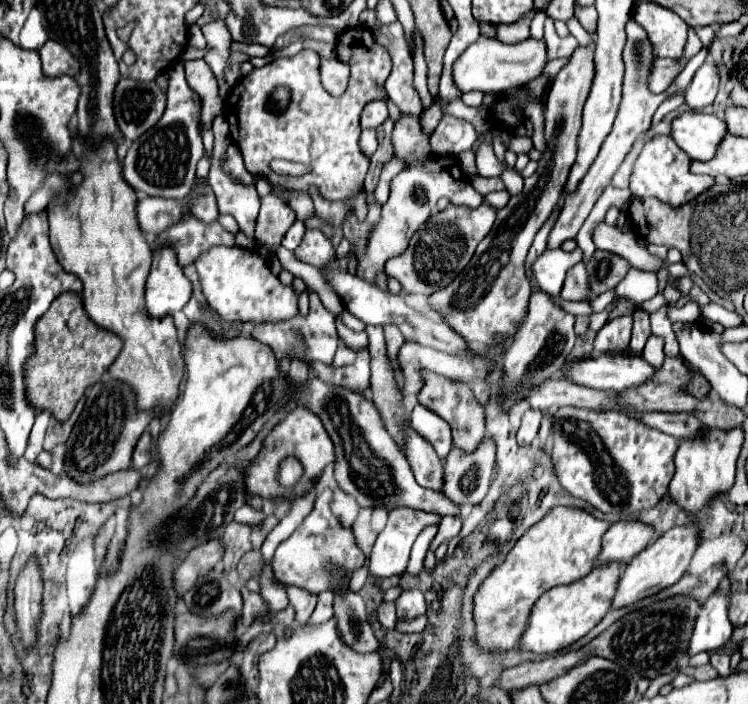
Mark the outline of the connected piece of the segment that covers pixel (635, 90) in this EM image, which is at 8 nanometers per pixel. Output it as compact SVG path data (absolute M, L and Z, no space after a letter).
M630 19L626 24L626 46L624 46L624 64L626 64L626 74L624 74L624 86L622 86L622 102L620 102L620 110L614 122L612 132L608 134L608 138L604 140L598 158L594 160L594 164L590 166L588 174L582 178L582 182L578 184L578 188L570 194L566 194L564 198L564 208L550 232L548 238L548 248L560 248L562 242L566 240L574 240L576 232L582 228L584 220L588 218L590 210L594 208L600 192L610 184L612 174L618 170L618 166L622 164L624 156L630 152L634 140L646 132L652 124L652 116L656 112L656 108L666 100L666 96L656 96L648 90L648 76L652 70L652 60L654 60L654 52L652 52L652 42L648 40L648 36L644 34L644 30L636 24L636 20Z

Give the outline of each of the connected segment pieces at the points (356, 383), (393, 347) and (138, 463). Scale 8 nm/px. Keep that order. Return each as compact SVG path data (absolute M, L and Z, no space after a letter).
M360 350L356 364L354 366L344 366L344 368L332 368L334 374L334 384L342 386L342 388L350 388L352 392L366 392L370 390L370 382L368 382L368 364L370 364L370 354L368 350Z
M384 326L384 336L386 336L386 346L388 346L388 358L392 360L392 366L396 366L396 352L400 350L400 344L404 344L404 336L398 328L394 326Z
M144 432L134 448L132 464L136 470L142 470L150 460L152 460L152 436L150 436L150 432Z

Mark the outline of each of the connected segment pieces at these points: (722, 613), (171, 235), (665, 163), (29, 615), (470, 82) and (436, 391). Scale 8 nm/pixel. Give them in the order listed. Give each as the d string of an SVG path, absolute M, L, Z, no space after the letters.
M712 594L702 604L688 642L688 656L718 650L730 640L732 624L728 620L728 600L728 596Z
M186 216L182 222L164 230L156 238L154 246L160 242L170 242L176 248L180 266L190 266L212 246L234 246L234 236L226 232L218 222L208 226L194 216Z
M654 136L650 138L640 156L636 158L630 174L630 192L634 196L654 196L664 200L670 206L682 206L696 198L700 192L710 188L714 184L714 178L710 176L696 176L690 172L690 158L684 150L676 148L674 140L670 136Z
M28 560L24 570L18 576L14 586L16 594L16 620L22 634L22 640L30 646L36 638L36 624L40 620L40 602L42 602L42 576L36 560Z
M480 38L456 60L454 82L462 92L504 92L510 86L520 86L542 74L546 64L546 44L544 40L528 38L518 44L502 44L498 40Z
M424 372L424 388L418 392L418 400L420 400L420 404L424 404L432 412L440 414L450 424L456 448L472 452L486 436L484 408L474 398L470 384L452 384L452 380L444 378L444 376L434 376L434 372Z

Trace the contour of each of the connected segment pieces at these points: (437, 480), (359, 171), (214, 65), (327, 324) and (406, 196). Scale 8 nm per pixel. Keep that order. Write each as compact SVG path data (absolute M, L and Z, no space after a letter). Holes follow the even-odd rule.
M412 428L406 434L408 434L408 438L406 438L406 458L412 466L416 482L422 484L424 488L440 492L440 488L444 488L442 460L436 456L434 448L422 436L418 436Z
M362 26L340 36L338 60L346 62L352 70L350 86L340 98L330 96L322 88L320 56L312 50L302 50L294 58L278 58L264 68L254 68L232 88L228 100L224 100L224 118L228 120L230 136L244 156L246 170L252 176L264 178L270 186L282 188L284 194L292 190L308 192L308 188L314 186L322 198L344 202L362 192L370 160L358 148L358 120L370 100L384 96L382 84L390 74L392 60L388 52L372 40L372 32ZM276 86L288 86L292 90L292 104L286 112L276 110L268 100ZM274 158L308 164L312 172L300 178L280 178L270 170Z
M216 20L216 22L210 22L210 24L204 24L202 26L202 34L206 38L206 56L204 60L208 62L208 66L212 68L216 80L218 80L218 86L220 86L220 96L226 98L230 86L224 82L224 68L228 66L228 58L230 58L230 44L232 44L232 38L230 38L230 32L226 28L226 24L222 20Z
M320 298L310 300L310 312L306 316L294 316L292 320L278 320L278 322L268 322L268 324L254 324L254 332L252 332L254 340L260 340L262 344L268 344L274 352L276 358L284 358L288 354L292 354L296 360L304 360L308 364L314 364L316 360L324 362L324 364L332 364L334 352L338 348L338 332L336 332L336 324L334 324L334 316L332 312L328 312Z
M400 114L400 118L394 124L394 130L392 130L392 148L394 148L394 156L406 162L406 168L398 176L394 176L392 188L390 188L390 198L382 206L380 224L370 234L368 248L358 258L360 260L358 276L362 280L374 282L376 274L384 270L386 260L392 256L398 256L406 250L412 234L428 220L432 208L436 206L436 202L440 198L446 196L454 206L468 206L468 208L478 208L484 202L484 196L472 188L470 180L460 170L458 158L432 154L428 140L430 138L422 132L418 118Z

